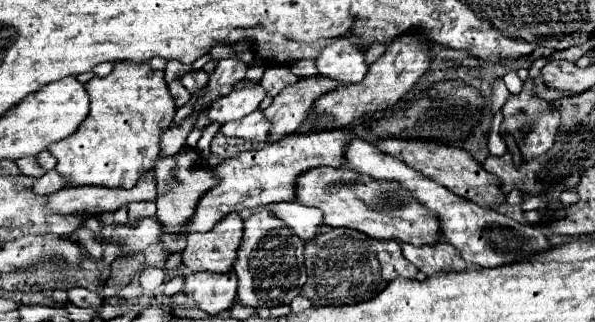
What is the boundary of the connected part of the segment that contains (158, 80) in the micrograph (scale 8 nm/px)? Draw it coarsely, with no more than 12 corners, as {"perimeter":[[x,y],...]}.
{"perimeter":[[115,63],[53,143],[65,187],[131,189],[175,103],[163,71]]}

